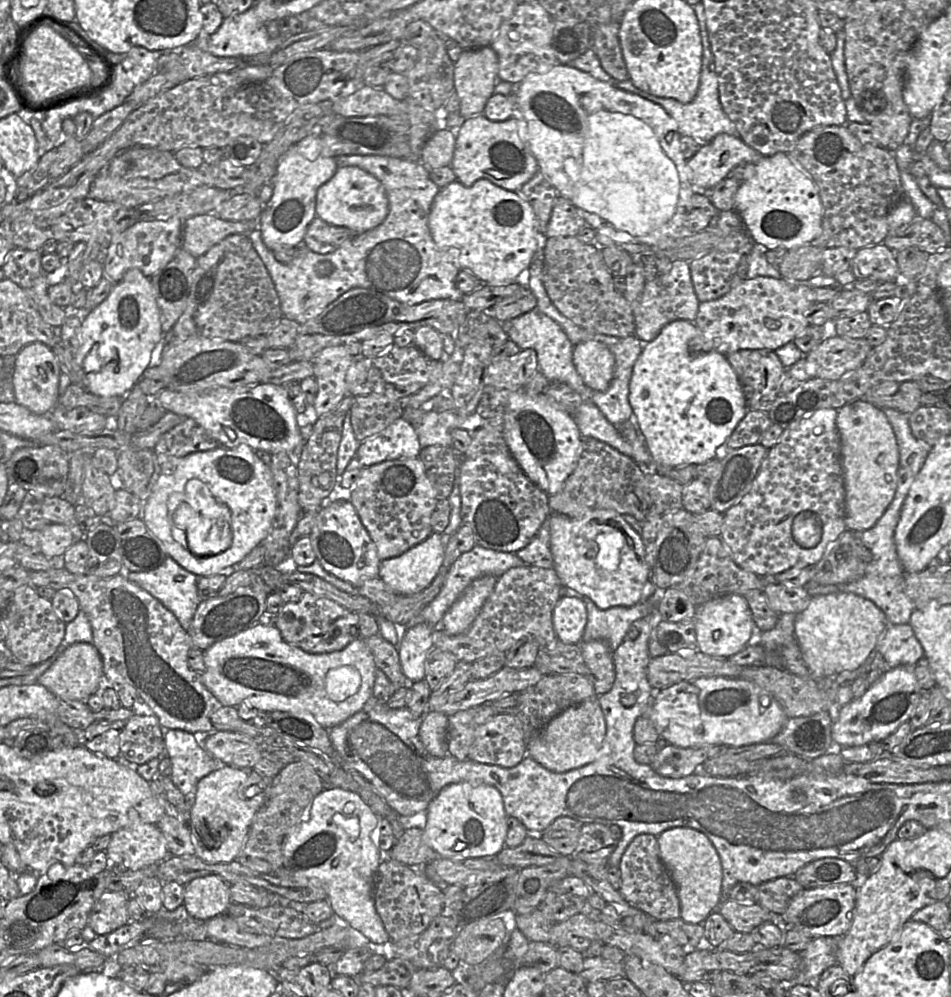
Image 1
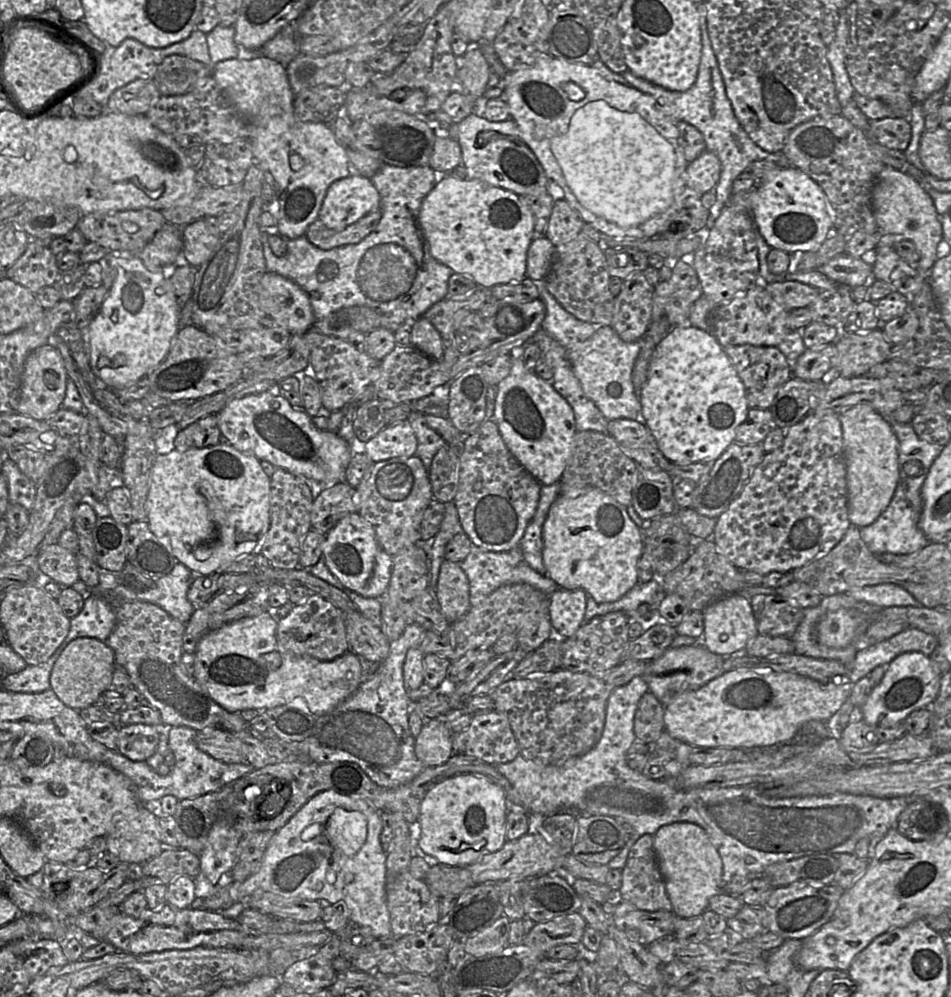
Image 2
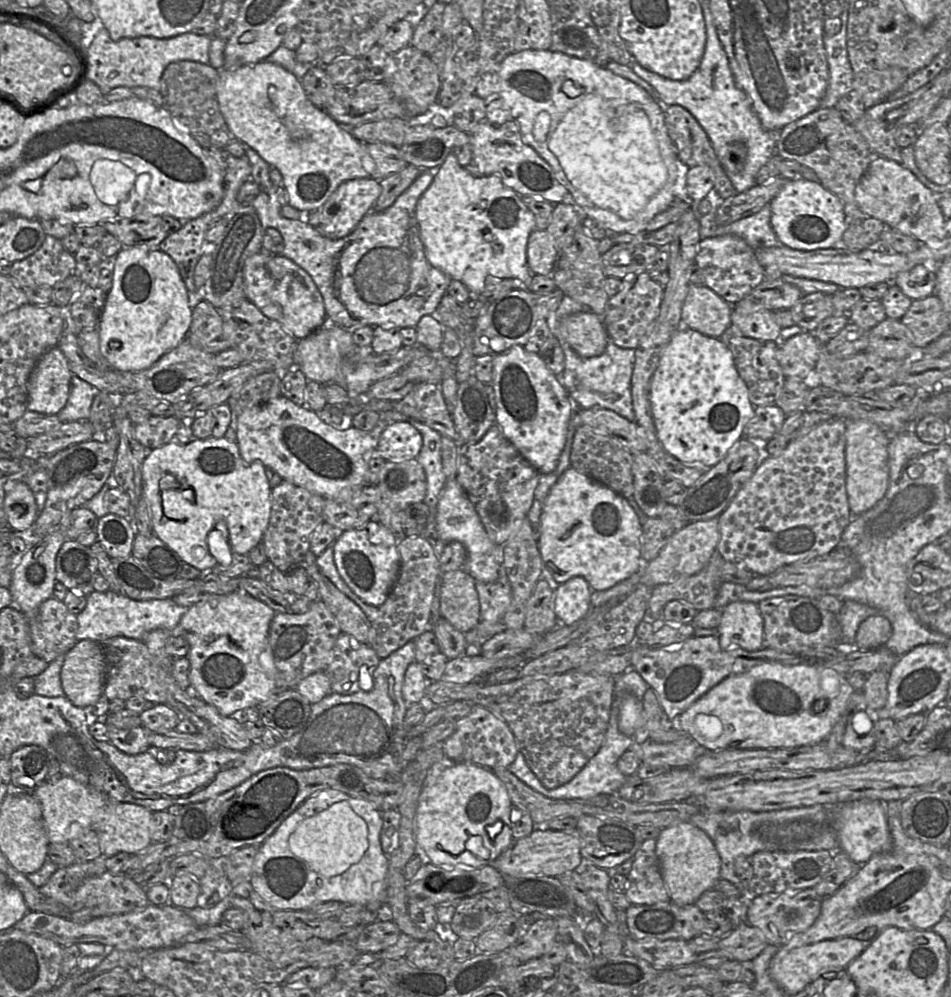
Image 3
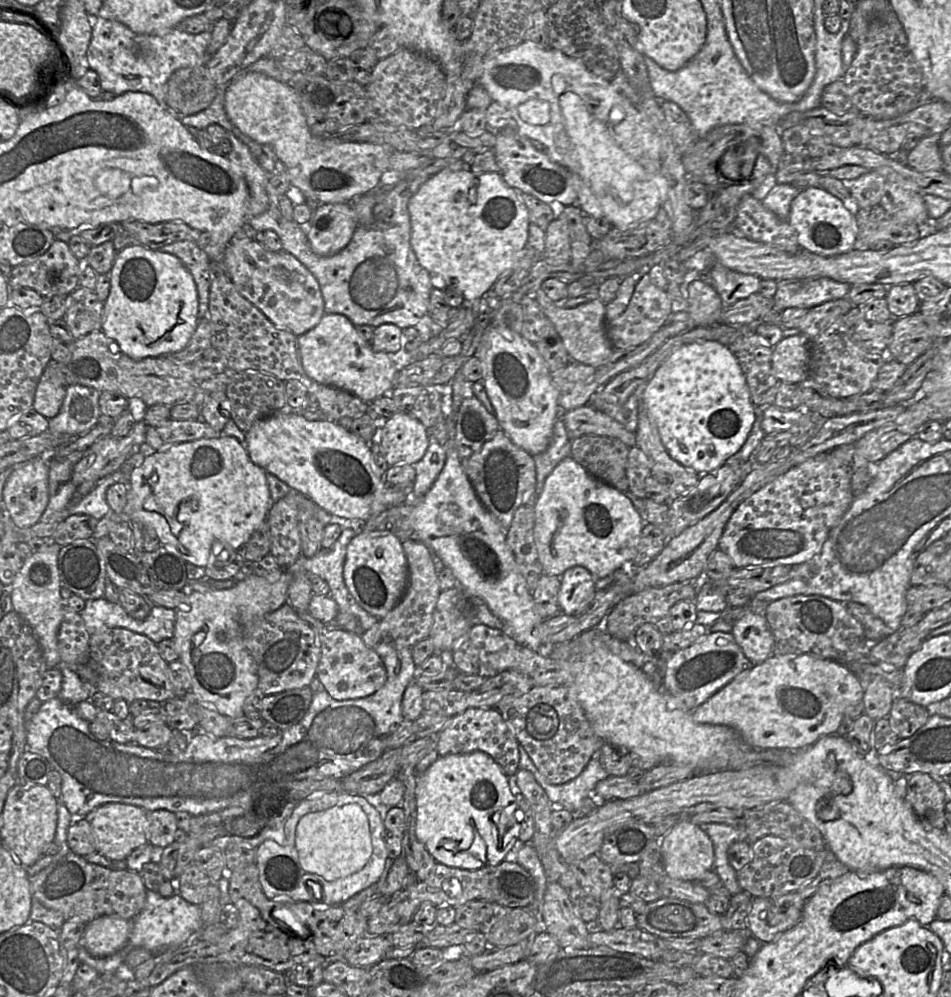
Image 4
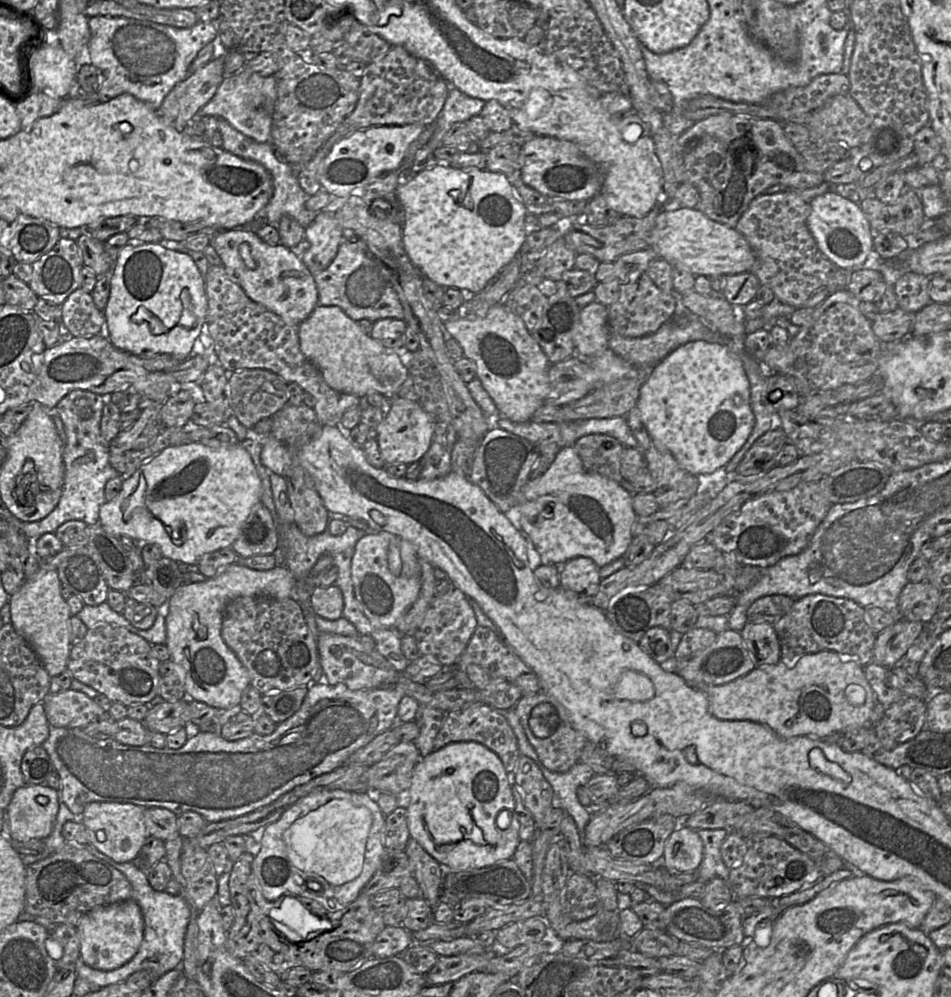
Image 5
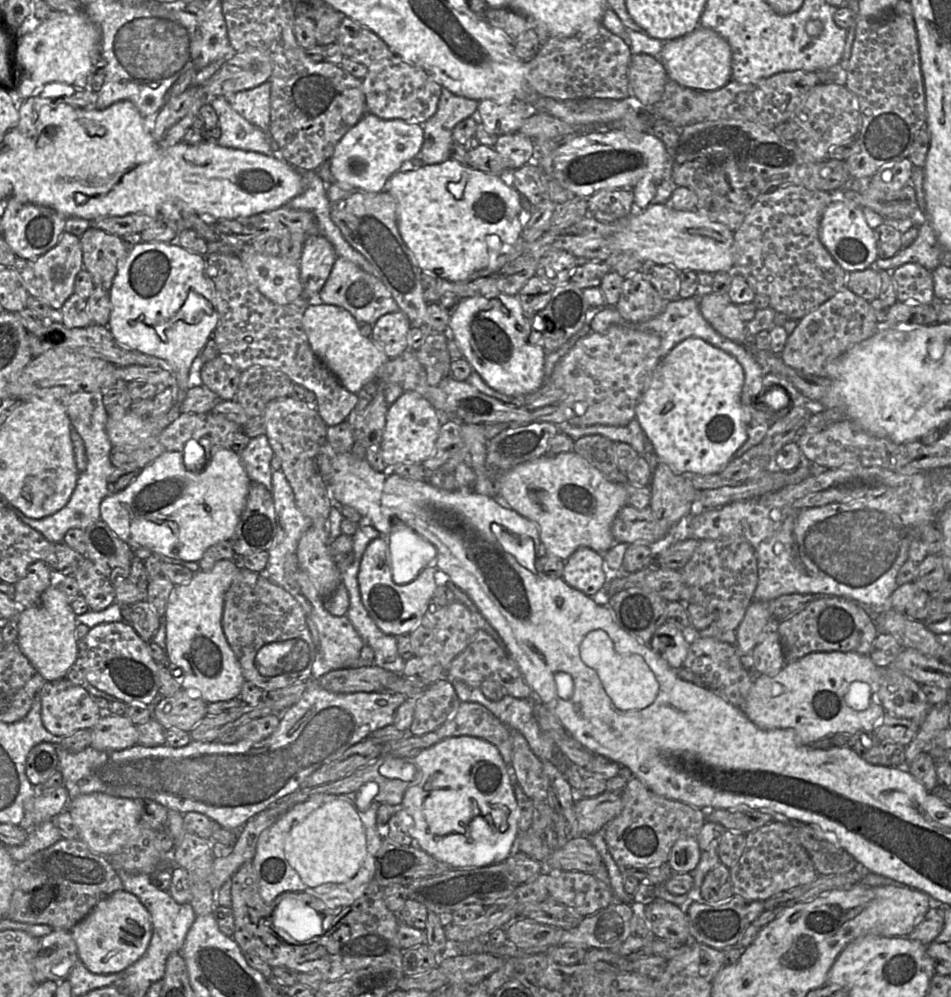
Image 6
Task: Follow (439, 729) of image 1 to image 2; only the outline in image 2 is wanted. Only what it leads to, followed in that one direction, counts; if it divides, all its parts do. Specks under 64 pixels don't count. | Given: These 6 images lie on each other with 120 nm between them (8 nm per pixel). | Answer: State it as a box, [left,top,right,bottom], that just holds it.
[416,719,453,767]

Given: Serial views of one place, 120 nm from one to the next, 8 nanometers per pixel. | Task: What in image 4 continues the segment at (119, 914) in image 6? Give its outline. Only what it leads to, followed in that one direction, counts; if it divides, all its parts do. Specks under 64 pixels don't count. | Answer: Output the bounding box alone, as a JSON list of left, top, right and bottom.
[81,916,132,957]

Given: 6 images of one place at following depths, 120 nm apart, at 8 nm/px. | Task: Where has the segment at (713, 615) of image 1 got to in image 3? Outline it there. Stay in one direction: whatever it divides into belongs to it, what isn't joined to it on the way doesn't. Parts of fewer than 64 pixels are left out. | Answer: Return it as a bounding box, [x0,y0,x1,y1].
[717,601,764,651]

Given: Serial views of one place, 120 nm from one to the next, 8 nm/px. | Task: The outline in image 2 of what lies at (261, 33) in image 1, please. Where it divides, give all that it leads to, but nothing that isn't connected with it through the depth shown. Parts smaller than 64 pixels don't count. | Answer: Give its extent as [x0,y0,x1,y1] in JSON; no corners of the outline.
[206,24,243,68]

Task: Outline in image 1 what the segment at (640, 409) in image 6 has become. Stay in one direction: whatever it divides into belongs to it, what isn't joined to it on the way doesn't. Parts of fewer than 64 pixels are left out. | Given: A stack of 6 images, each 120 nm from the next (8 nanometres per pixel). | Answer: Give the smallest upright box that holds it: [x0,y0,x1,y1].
[629,320,748,473]

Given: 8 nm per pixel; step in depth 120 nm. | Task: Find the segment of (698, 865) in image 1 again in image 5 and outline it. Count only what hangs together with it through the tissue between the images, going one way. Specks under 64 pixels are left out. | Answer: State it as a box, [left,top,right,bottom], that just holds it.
[661,826,703,872]

